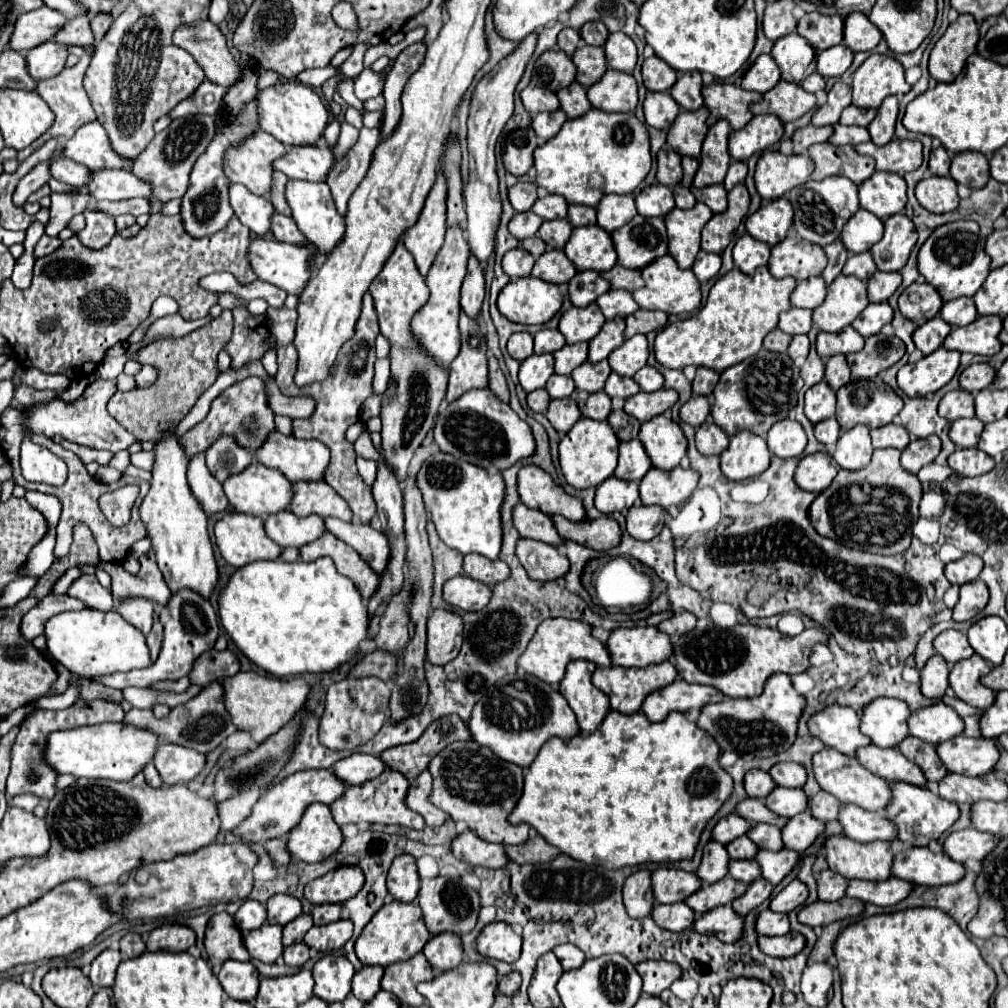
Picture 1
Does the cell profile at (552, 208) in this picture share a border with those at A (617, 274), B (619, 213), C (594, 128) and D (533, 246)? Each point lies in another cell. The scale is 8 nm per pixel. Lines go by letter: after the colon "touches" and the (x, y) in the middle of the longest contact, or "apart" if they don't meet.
A: apart
B: apart
C: touches (560, 196)
D: apart

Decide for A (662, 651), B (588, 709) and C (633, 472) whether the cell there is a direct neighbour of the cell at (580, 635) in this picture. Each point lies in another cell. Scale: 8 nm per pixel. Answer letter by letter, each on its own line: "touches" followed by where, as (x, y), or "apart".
A: touches (608, 653)
B: touches (575, 660)
C: apart

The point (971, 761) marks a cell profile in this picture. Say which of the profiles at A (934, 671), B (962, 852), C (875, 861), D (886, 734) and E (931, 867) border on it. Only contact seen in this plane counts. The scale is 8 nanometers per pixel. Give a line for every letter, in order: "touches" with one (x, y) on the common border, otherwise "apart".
A: apart
B: apart
C: apart
D: apart
E: apart

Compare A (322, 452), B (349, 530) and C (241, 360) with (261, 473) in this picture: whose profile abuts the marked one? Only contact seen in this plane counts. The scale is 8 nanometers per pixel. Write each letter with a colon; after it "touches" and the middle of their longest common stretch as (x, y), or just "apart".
A: touches (275, 469)
B: apart
C: apart

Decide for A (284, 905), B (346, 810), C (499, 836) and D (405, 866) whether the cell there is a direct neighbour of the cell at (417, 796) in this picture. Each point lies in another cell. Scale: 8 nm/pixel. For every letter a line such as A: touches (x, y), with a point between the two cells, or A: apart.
A: apart
B: touches (409, 808)
C: touches (430, 793)
D: apart

